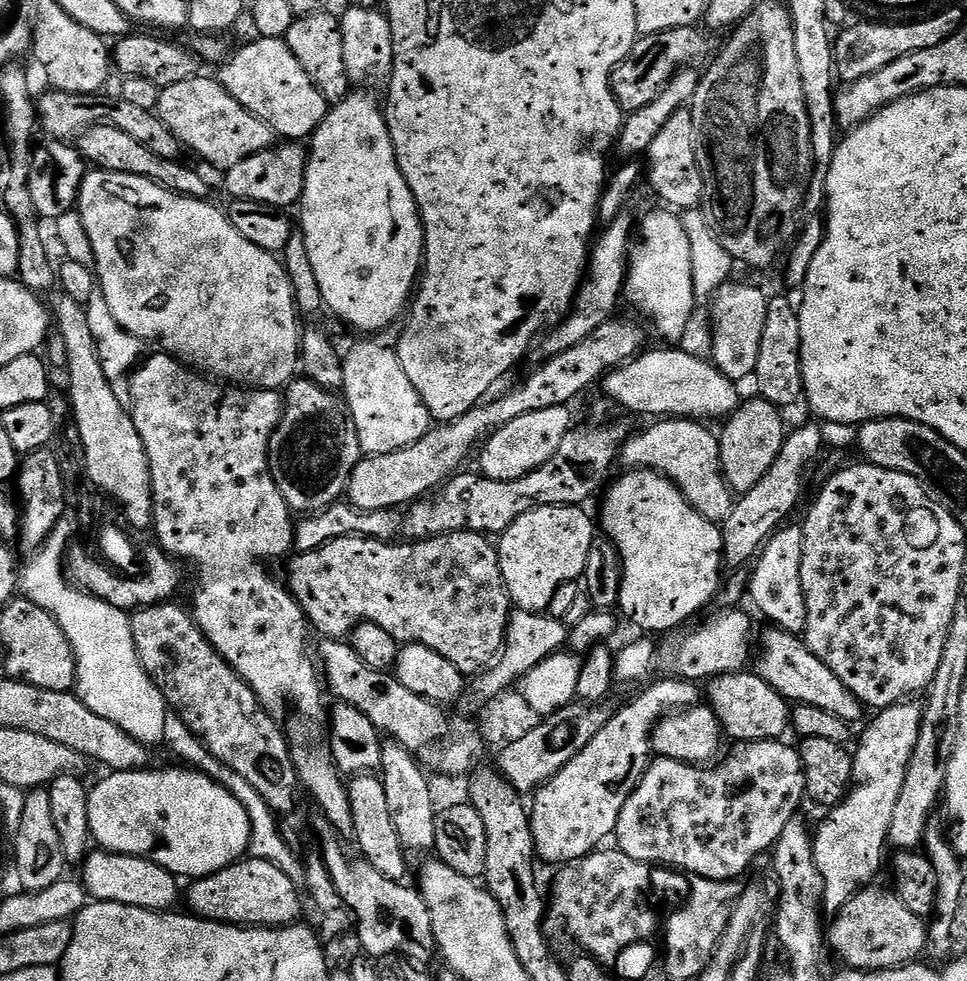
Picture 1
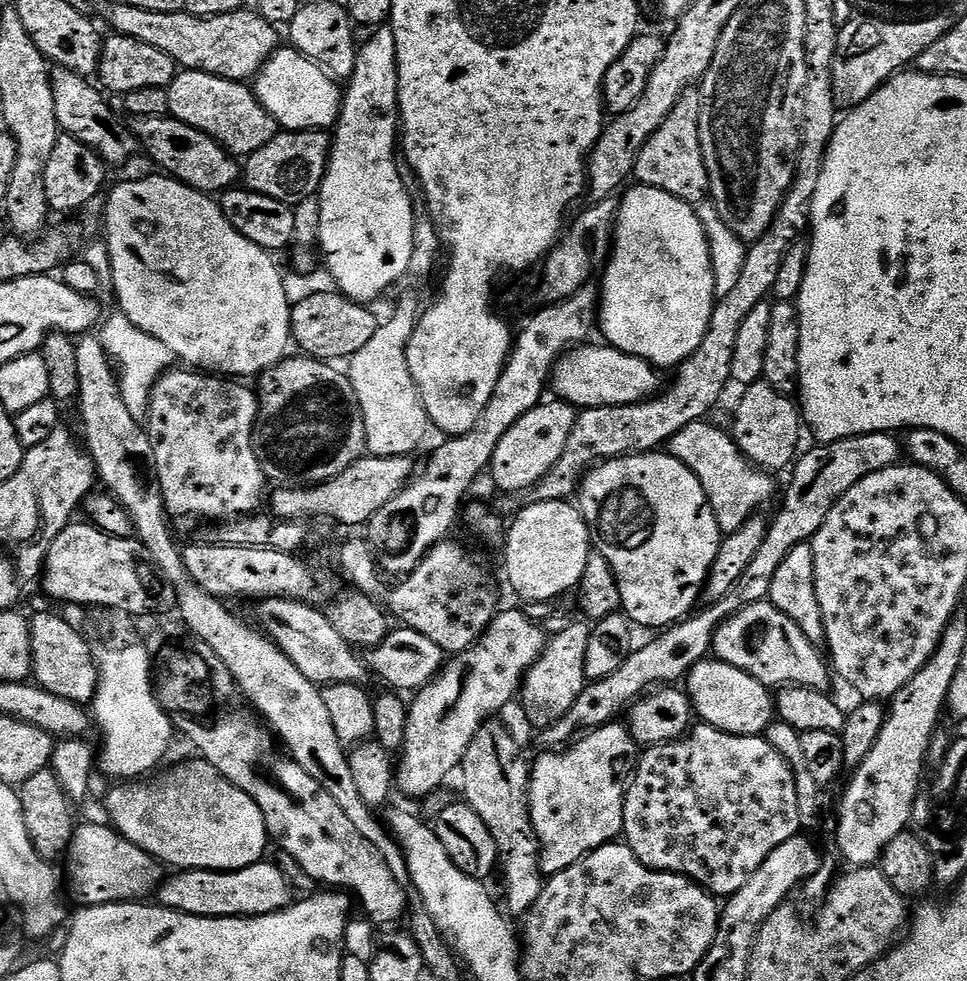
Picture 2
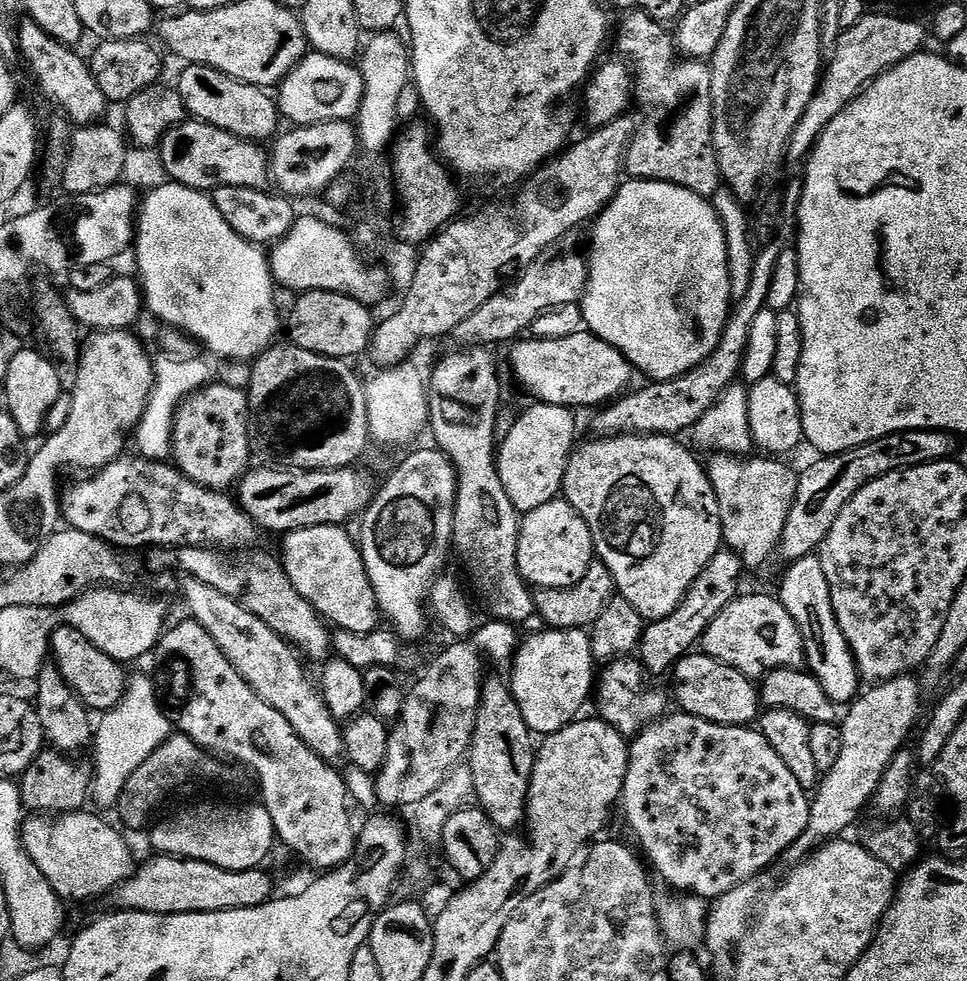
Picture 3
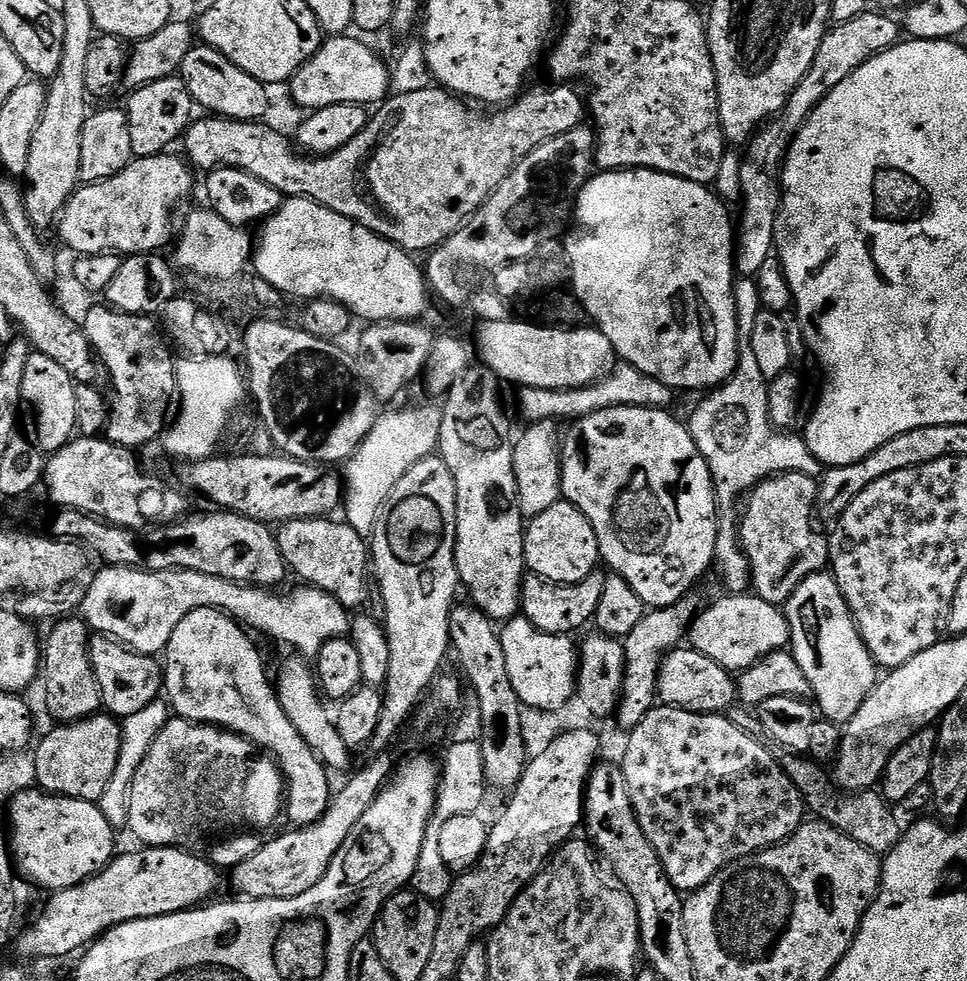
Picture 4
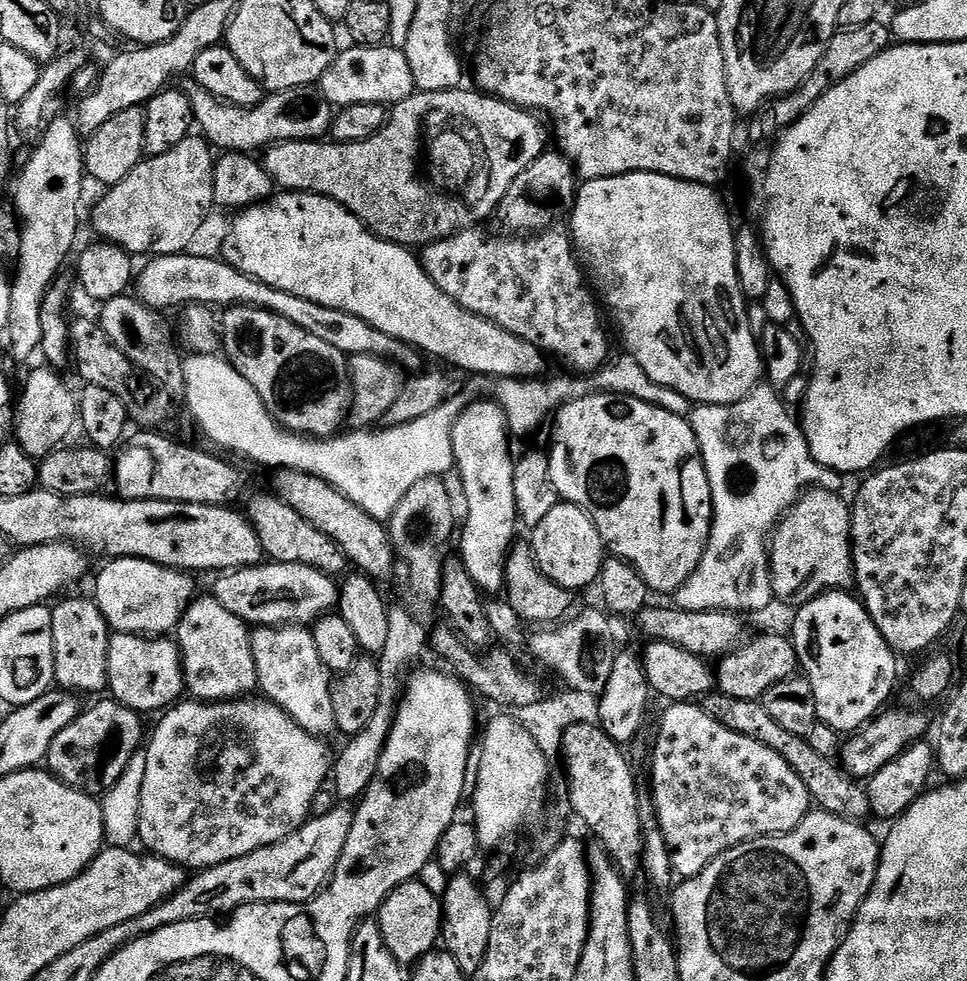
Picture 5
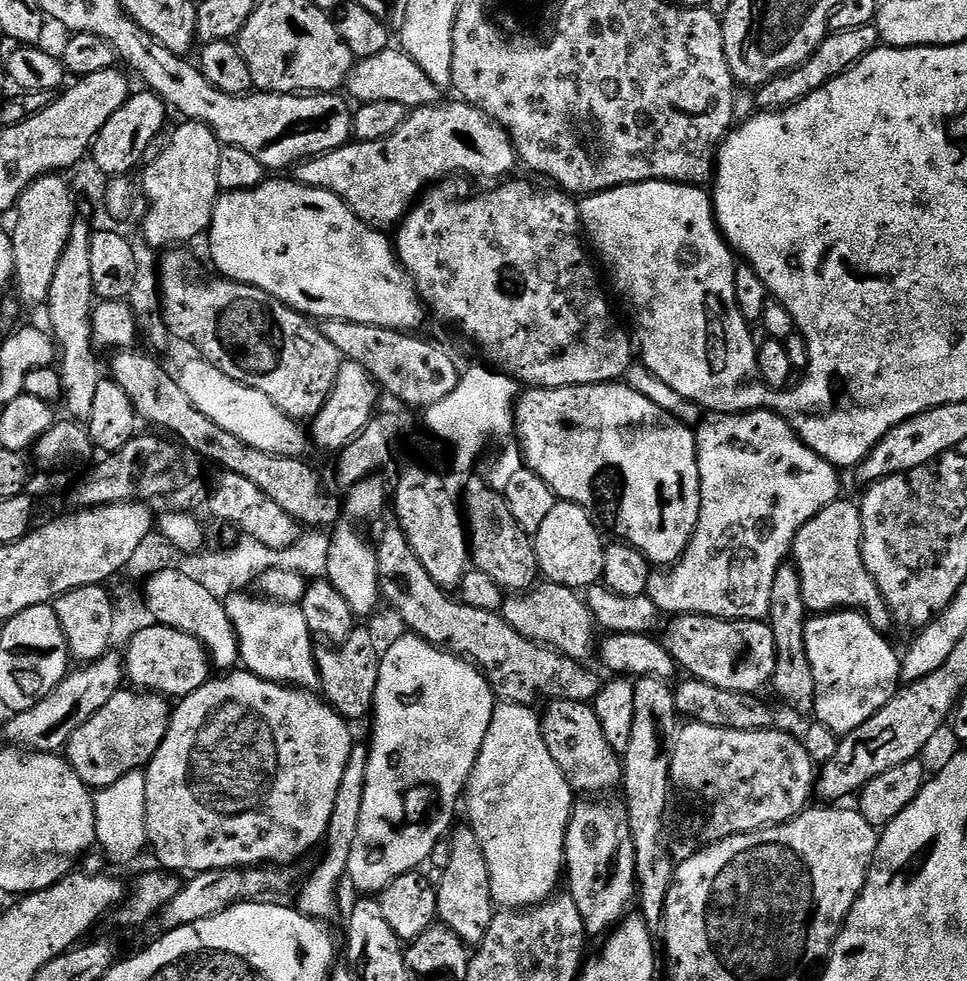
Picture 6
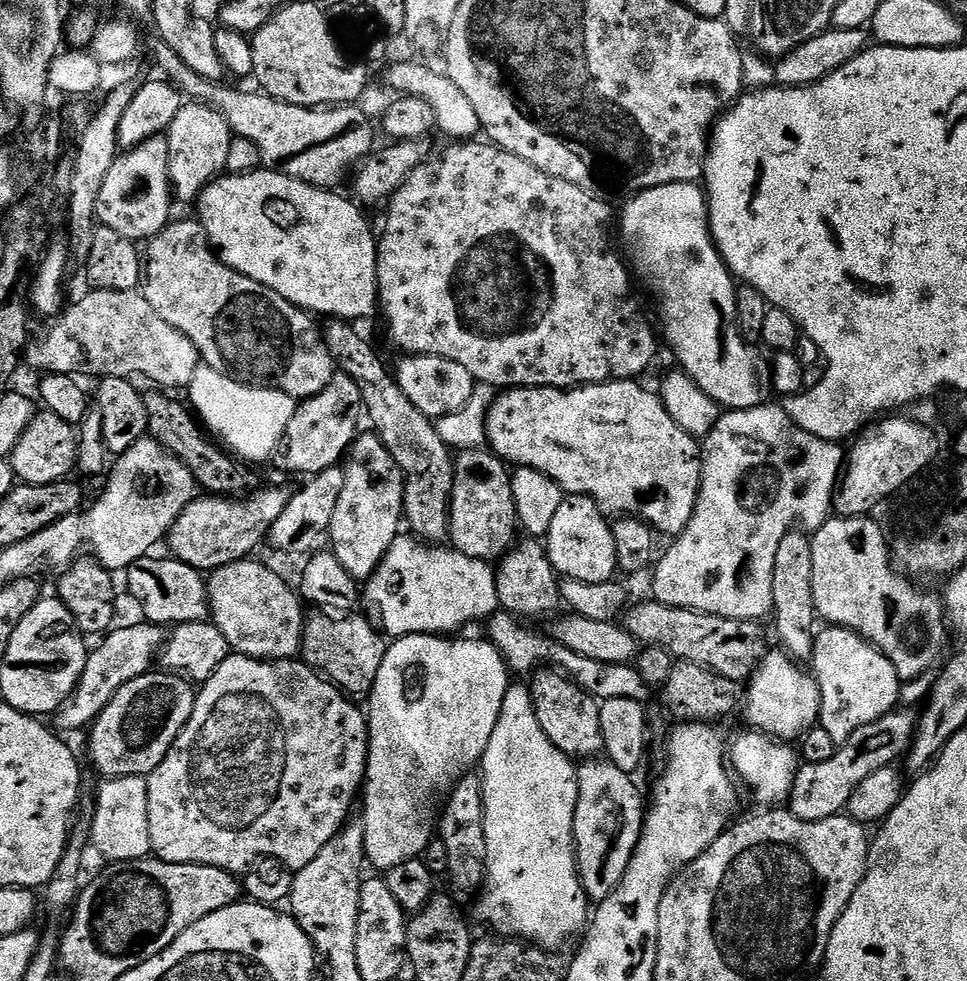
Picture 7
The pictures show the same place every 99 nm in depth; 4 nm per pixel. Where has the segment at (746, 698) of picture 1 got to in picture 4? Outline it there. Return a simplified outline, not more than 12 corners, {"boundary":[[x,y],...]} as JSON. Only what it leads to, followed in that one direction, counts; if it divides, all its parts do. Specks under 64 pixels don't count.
{"boundary":[[681,646],[665,656],[658,700],[727,713],[738,680],[714,658]]}

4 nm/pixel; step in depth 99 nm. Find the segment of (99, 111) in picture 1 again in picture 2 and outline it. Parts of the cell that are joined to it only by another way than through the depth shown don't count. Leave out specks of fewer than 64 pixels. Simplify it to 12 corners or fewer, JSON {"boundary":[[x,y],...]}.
{"boundary":[[171,114],[133,119],[161,173],[205,194],[241,179],[237,157]]}

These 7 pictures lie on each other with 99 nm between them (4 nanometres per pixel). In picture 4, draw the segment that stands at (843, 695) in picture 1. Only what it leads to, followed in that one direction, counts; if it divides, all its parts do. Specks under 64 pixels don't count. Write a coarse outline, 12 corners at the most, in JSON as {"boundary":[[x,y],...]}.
{"boundary":[[724,594],[690,624],[691,647],[733,674],[785,651],[777,605]]}

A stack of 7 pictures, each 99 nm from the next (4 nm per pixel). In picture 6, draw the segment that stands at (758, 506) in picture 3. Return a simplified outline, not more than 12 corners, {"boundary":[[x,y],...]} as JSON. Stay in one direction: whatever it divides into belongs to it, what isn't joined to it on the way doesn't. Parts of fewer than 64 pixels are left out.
{"boundary":[[859,503],[798,530],[791,555],[809,613],[855,610],[892,611],[862,556]]}

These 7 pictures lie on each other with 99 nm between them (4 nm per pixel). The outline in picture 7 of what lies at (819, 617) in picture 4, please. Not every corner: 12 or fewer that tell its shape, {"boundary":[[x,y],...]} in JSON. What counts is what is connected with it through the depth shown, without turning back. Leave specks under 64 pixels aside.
{"boundary":[[856,632],[816,636],[819,727],[839,746],[897,707],[902,681]]}

